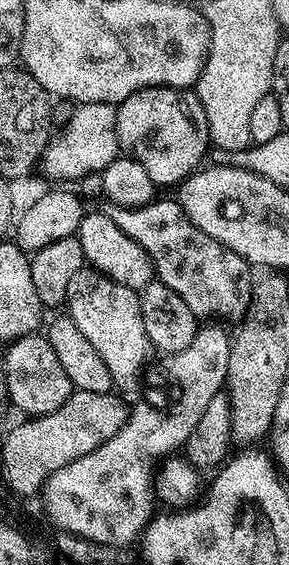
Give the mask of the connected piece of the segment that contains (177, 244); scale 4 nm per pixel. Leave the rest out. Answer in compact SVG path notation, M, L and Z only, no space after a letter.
M108 199L102 204L102 213L109 215L129 239L145 247L158 281L177 291L177 295L185 299L185 307L189 307L197 319L239 319L246 313L251 302L253 266L237 255L237 251L229 251L229 247L217 243L217 239L197 228L185 215L178 200L156 199L141 207L118 205Z

